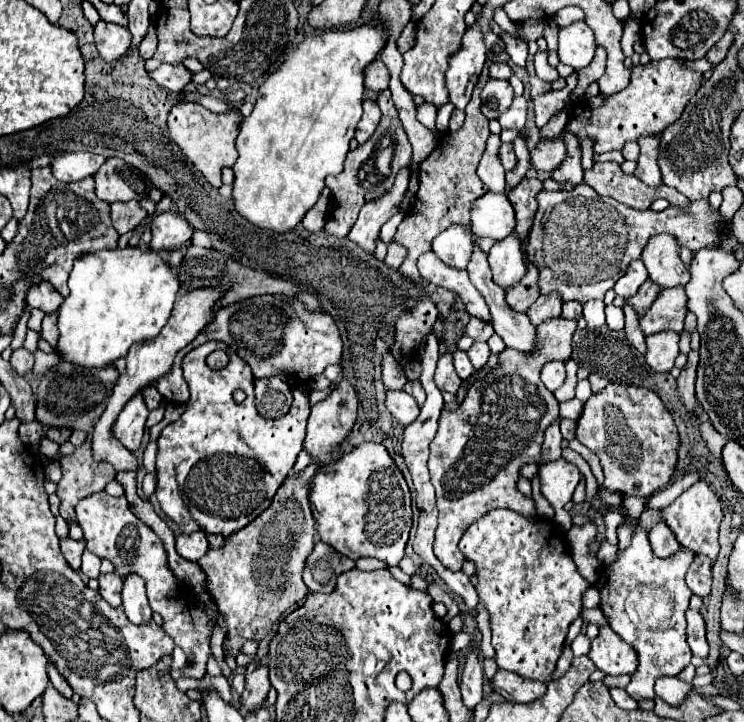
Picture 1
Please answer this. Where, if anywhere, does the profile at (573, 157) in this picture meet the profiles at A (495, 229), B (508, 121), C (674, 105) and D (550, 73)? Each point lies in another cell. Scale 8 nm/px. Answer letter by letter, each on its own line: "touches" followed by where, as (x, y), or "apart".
A: apart
B: apart
C: touches (574, 135)
D: apart

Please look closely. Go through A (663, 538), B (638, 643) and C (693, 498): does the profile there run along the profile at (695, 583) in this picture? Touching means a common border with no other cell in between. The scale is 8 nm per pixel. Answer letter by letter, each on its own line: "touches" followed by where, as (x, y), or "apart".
A: apart
B: touches (686, 574)
C: touches (705, 555)

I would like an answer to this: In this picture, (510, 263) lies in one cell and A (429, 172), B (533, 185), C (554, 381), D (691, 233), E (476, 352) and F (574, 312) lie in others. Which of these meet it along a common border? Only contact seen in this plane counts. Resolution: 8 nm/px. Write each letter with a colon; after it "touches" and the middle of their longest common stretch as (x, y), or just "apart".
A: apart
B: touches (517, 236)
C: apart
D: touches (524, 252)
E: apart
F: apart

